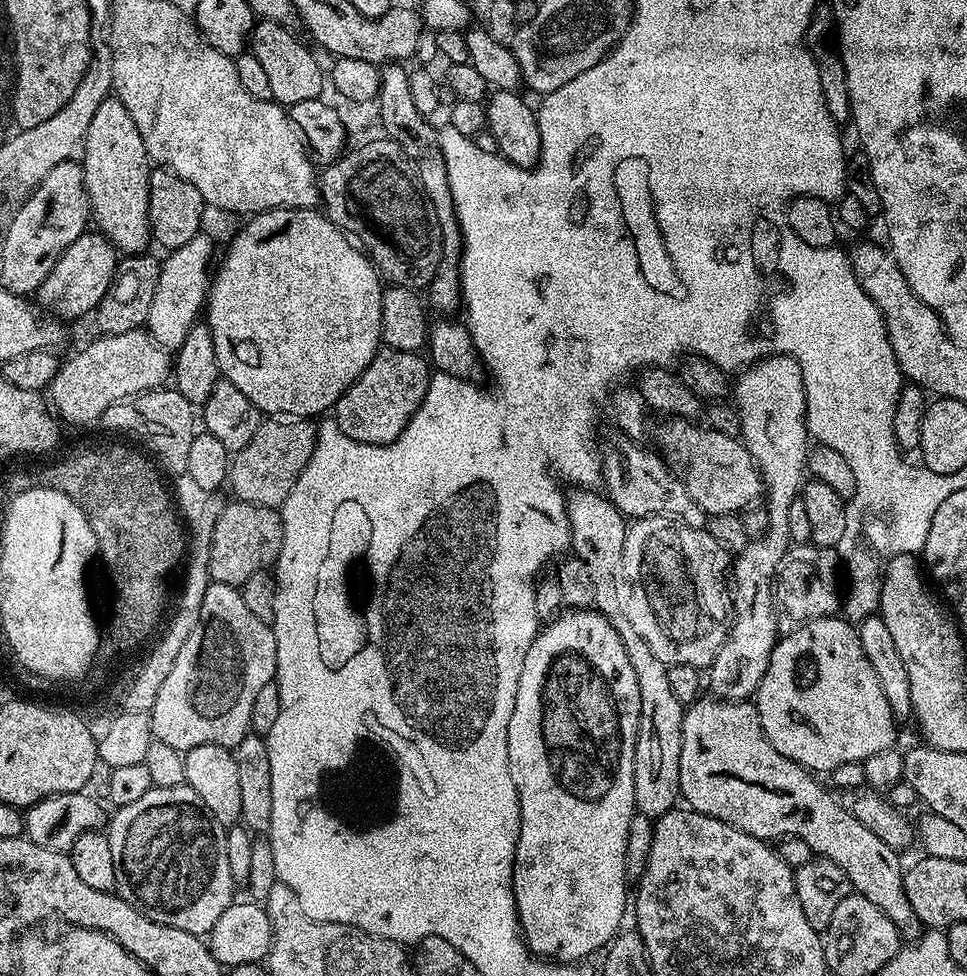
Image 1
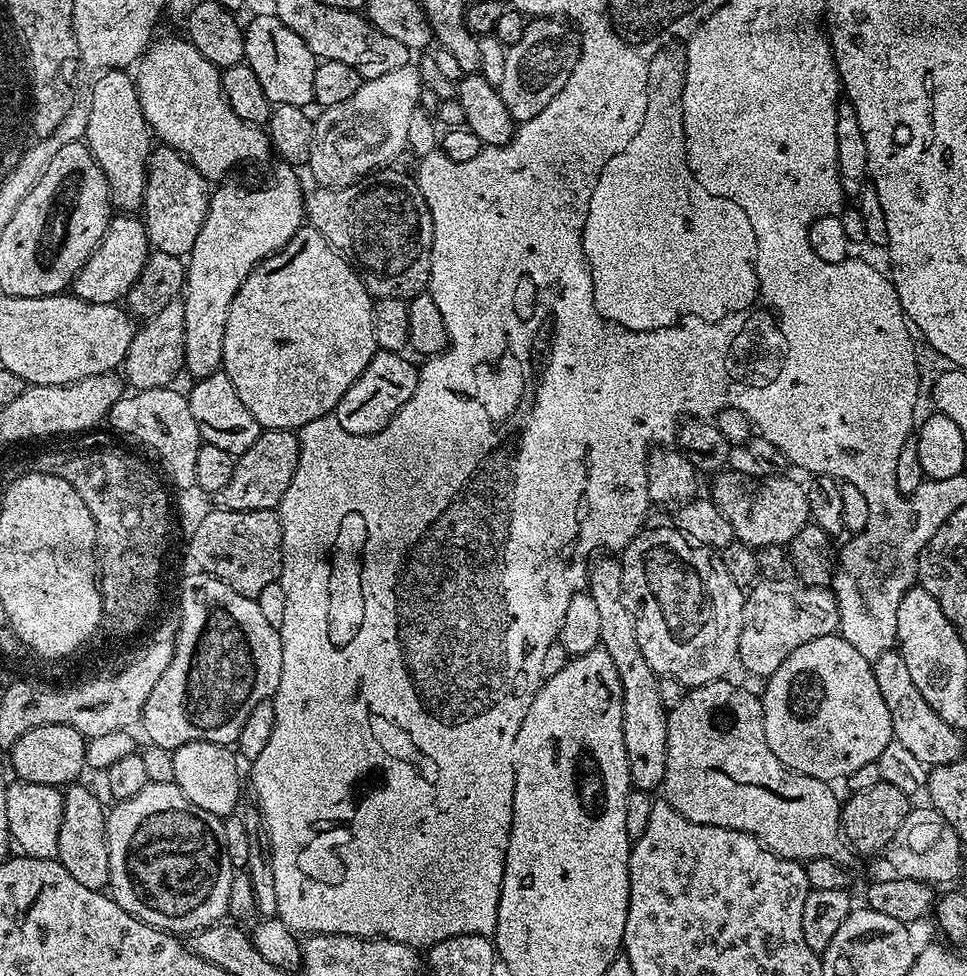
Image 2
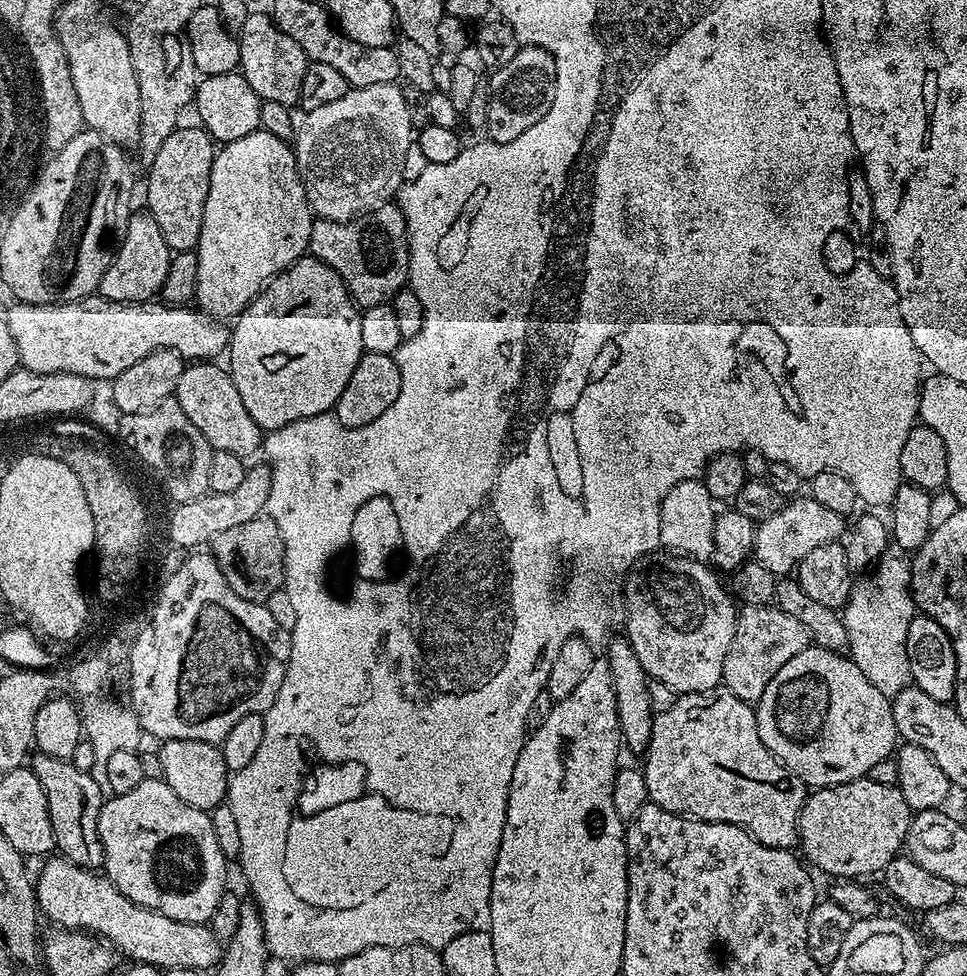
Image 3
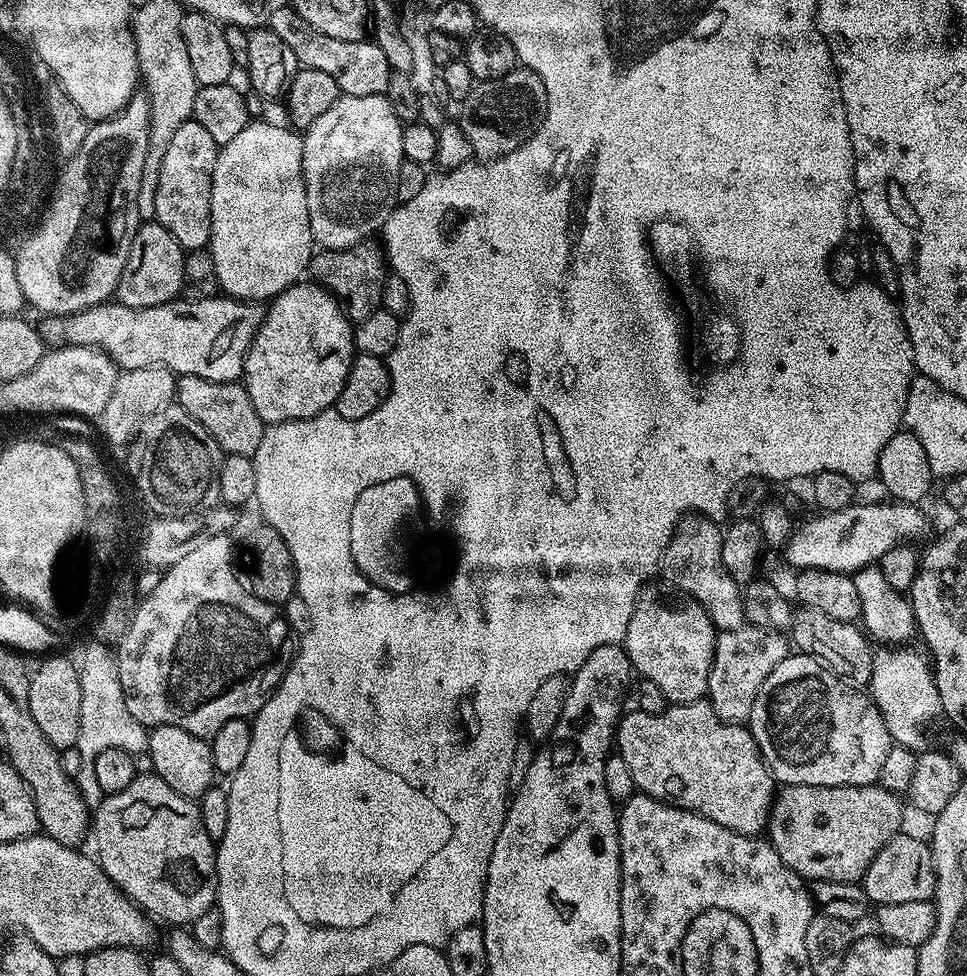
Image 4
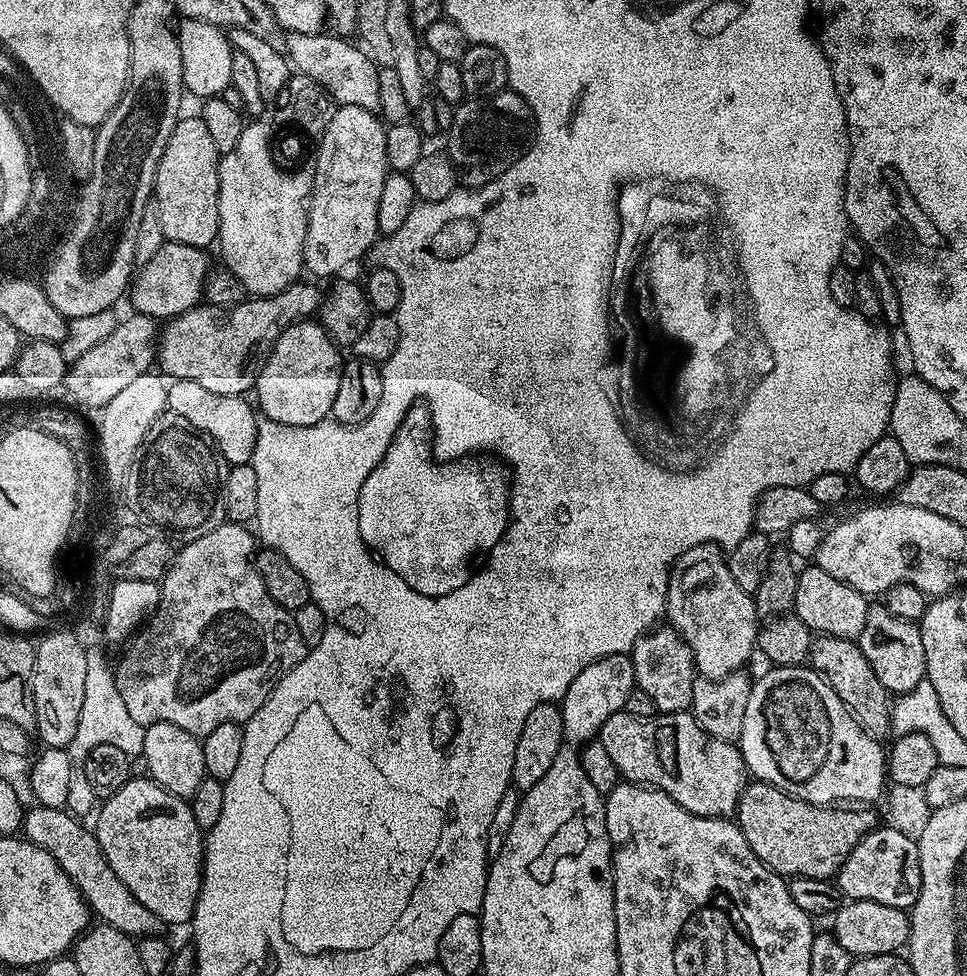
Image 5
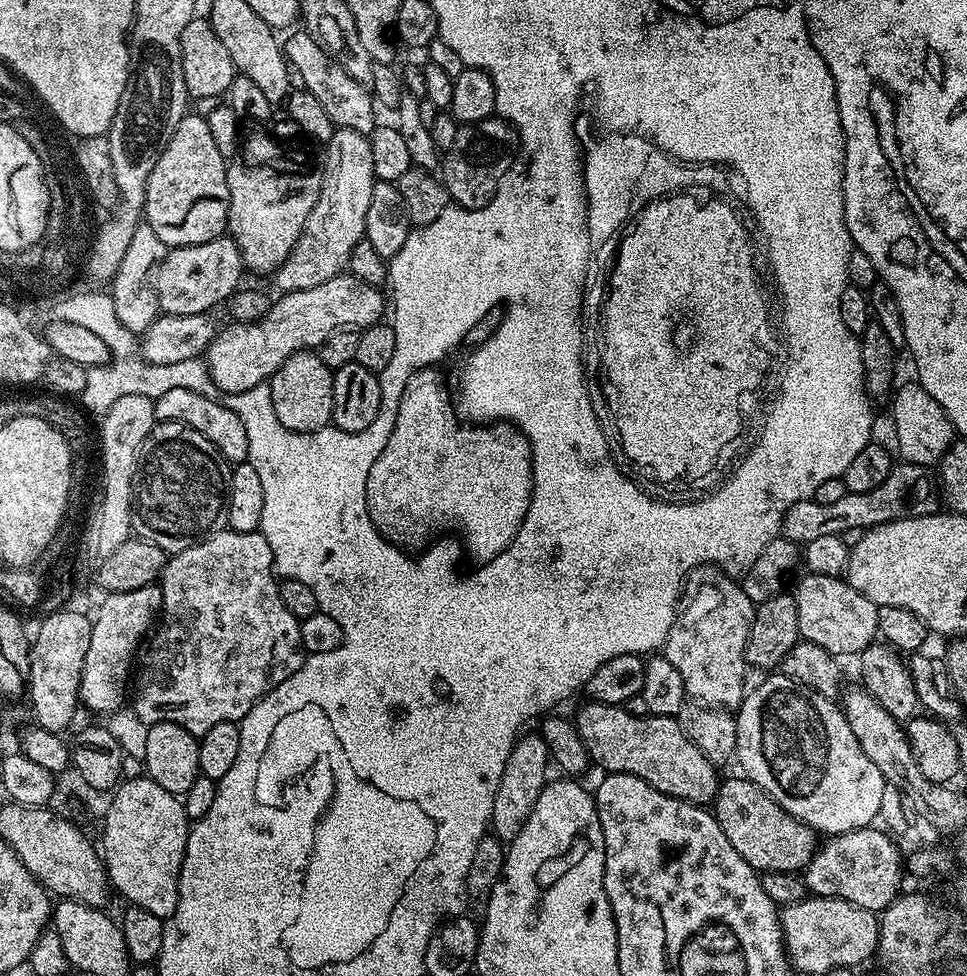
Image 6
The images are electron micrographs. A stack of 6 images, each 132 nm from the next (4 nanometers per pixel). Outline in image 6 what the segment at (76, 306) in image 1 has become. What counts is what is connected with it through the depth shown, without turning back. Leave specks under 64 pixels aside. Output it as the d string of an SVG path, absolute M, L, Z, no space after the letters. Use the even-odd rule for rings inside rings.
M225 234L214 238L210 242L202 242L198 246L182 246L173 248L164 260L161 260L155 273L154 283L156 297L160 303L160 311L165 316L185 316L186 314L208 314L223 305L241 287L240 279L246 276L244 259L232 237Z

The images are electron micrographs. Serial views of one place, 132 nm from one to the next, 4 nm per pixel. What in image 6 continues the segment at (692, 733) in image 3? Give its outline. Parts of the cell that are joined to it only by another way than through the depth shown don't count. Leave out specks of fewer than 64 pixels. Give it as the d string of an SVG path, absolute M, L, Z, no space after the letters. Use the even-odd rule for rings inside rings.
M587 702L580 708L580 713L574 716L574 723L582 742L588 751L588 759L605 773L621 772L645 780L650 786L662 790L666 794L686 800L690 804L708 806L716 799L716 791L722 783L721 777L716 777L717 765L708 759L704 751L684 733L684 728L675 716L644 716L634 717L623 706L615 704L598 704Z

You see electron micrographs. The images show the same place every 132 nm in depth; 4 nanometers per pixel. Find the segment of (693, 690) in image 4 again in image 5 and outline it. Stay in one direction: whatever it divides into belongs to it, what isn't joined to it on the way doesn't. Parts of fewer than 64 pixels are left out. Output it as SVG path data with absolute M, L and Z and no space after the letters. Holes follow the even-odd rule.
M660 626L644 636L630 653L634 666L636 687L646 690L654 702L657 713L686 712L692 707L694 682L698 679L696 663L688 644L671 626Z

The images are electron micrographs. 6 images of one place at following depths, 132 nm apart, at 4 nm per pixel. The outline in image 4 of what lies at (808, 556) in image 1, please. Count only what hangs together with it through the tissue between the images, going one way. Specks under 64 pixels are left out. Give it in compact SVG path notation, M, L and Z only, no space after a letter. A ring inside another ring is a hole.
M749 624L730 632L720 632L716 637L716 653L712 659L707 695L718 718L730 724L746 722L762 683L770 676L771 670L789 654L790 644L783 633Z

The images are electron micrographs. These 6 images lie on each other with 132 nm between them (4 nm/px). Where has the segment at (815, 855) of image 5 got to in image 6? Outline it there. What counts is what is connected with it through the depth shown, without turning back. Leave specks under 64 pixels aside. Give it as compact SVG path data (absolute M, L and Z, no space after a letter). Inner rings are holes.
M747 778L727 780L721 783L716 791L714 815L718 826L722 826L722 834L746 858L751 868L757 873L795 872L803 873L812 855L818 847L817 833L800 820L796 820L774 798L770 798L755 782Z

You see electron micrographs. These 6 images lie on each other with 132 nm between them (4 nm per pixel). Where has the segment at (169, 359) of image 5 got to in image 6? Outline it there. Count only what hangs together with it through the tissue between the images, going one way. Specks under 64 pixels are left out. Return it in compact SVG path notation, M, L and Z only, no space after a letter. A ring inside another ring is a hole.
M341 274L322 282L322 286L310 286L310 290L285 292L272 305L272 309L261 320L253 324L229 323L229 328L221 327L212 345L206 353L208 375L215 382L221 393L245 392L254 386L271 380L276 373L296 352L316 350L326 338L335 336L341 330L363 330L371 324L381 323L386 312L386 296L374 284L362 282L351 274Z

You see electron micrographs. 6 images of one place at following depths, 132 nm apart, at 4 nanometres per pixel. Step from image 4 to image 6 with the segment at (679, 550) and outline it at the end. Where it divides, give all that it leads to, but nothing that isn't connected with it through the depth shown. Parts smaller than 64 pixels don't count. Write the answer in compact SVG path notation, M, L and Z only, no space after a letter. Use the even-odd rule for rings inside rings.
M715 566L692 569L686 584L696 588L688 605L679 609L664 643L662 655L682 674L685 693L693 701L709 708L739 709L744 701L745 652L751 634L754 606L746 598L743 587L733 577Z

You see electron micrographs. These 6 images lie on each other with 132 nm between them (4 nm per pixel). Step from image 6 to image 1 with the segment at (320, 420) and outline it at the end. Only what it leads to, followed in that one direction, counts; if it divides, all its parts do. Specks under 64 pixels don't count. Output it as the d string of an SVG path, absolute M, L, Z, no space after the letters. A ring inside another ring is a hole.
M272 208L269 212L257 212L252 220L232 240L224 261L219 261L210 280L206 301L206 323L214 338L214 354L218 354L220 375L234 382L250 402L262 414L272 418L316 418L327 410L335 409L341 394L367 370L370 362L382 347L380 327L382 326L382 277L367 255L340 227L316 208Z

